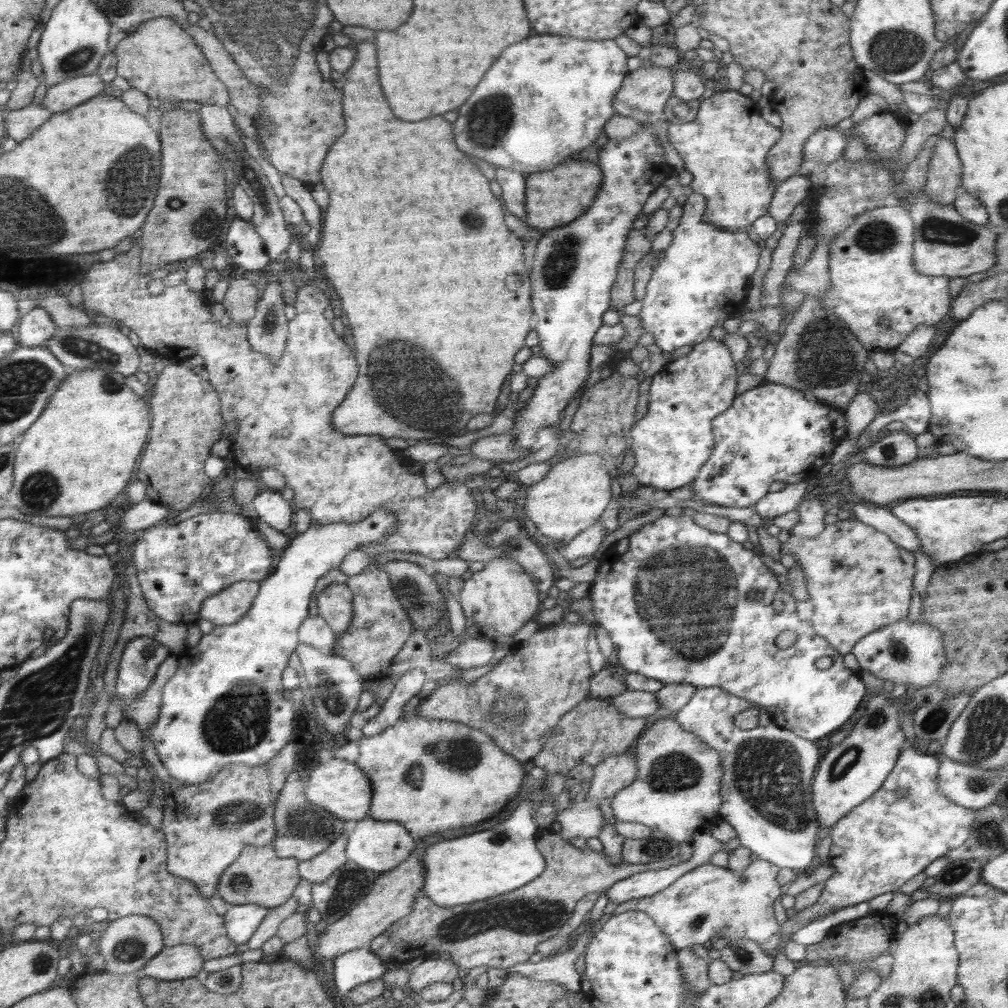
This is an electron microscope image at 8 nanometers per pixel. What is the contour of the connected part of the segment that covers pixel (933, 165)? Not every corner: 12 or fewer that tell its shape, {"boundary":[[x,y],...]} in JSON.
{"boundary":[[937,136],[925,194],[953,204],[963,166],[953,139]]}

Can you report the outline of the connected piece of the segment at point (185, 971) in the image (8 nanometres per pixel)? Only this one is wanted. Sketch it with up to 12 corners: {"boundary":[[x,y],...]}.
{"boundary":[[197,946],[164,947],[138,973],[161,981],[196,977]]}

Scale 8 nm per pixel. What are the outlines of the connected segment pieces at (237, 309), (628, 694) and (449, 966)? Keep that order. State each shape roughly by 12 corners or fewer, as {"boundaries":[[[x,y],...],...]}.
{"boundaries":[[[234,279],[223,299],[231,322],[255,317],[260,292],[252,281]],[[627,689],[611,698],[628,718],[649,717],[660,709],[655,693]],[[425,958],[410,969],[407,986],[417,996],[435,982],[452,983],[459,966]]]}

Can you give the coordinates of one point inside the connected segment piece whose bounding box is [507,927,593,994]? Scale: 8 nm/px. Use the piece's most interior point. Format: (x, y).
(559, 968)

